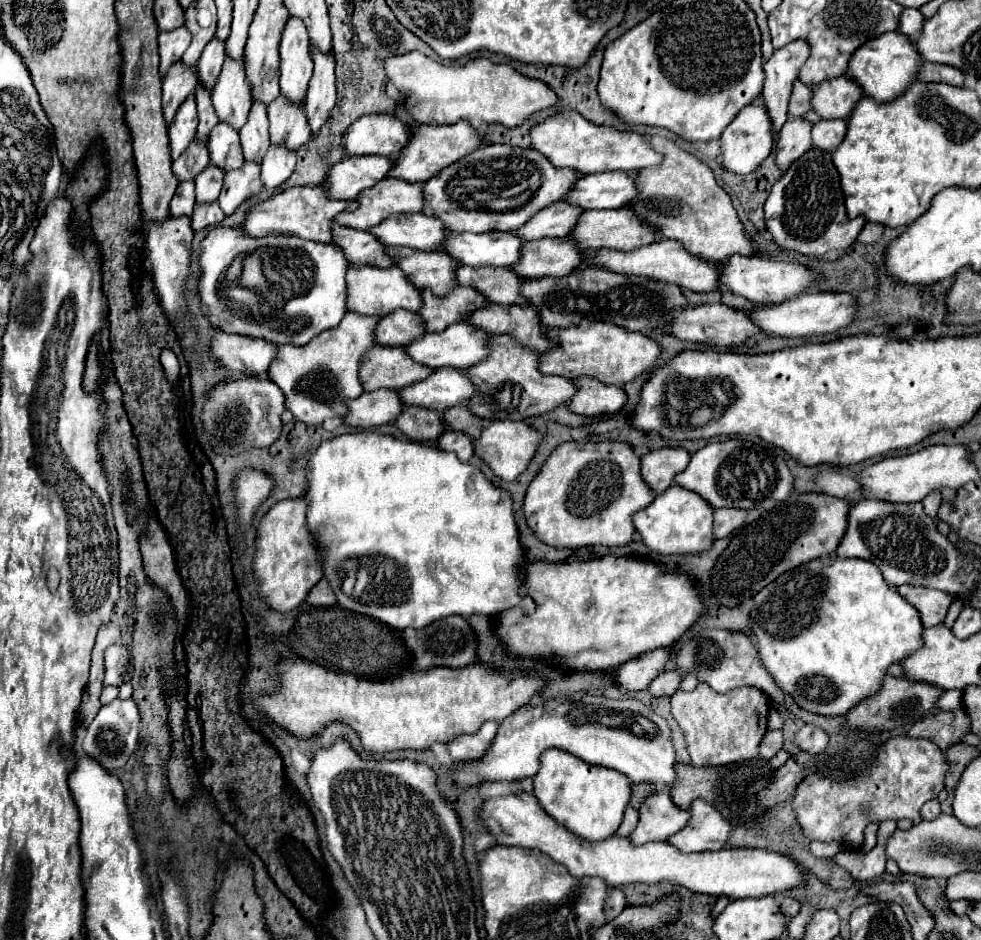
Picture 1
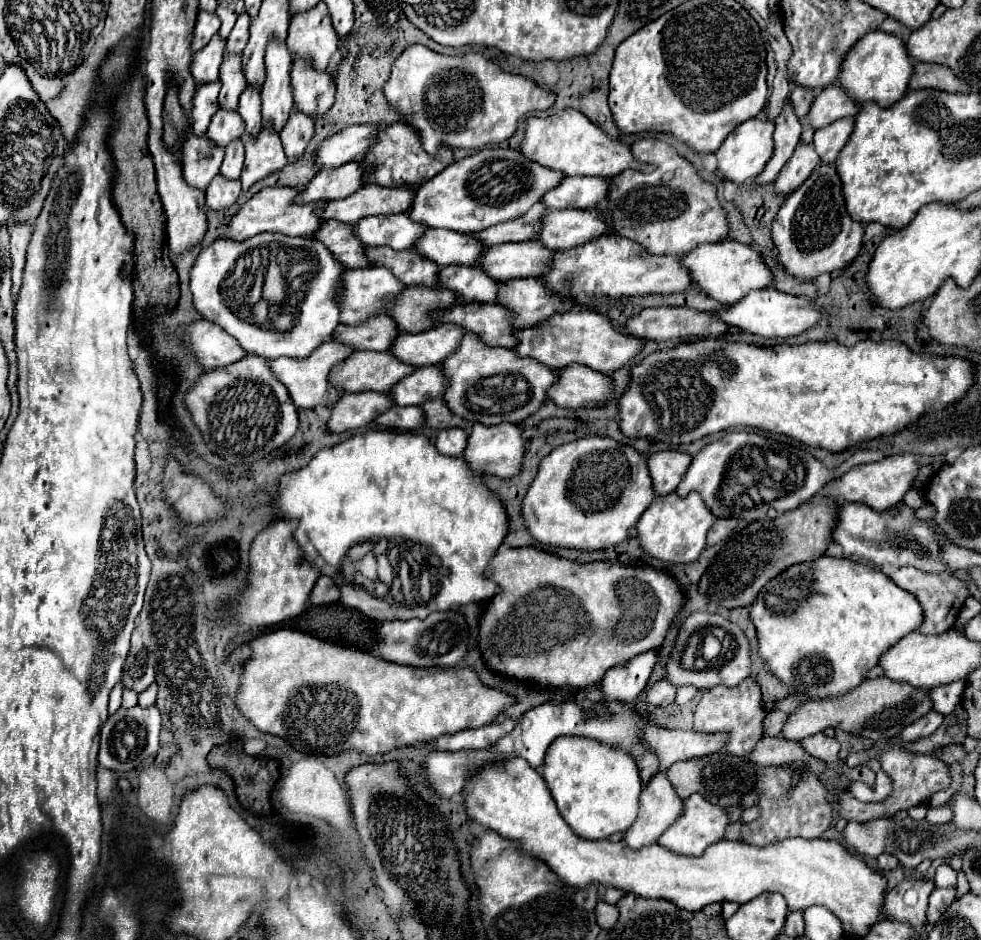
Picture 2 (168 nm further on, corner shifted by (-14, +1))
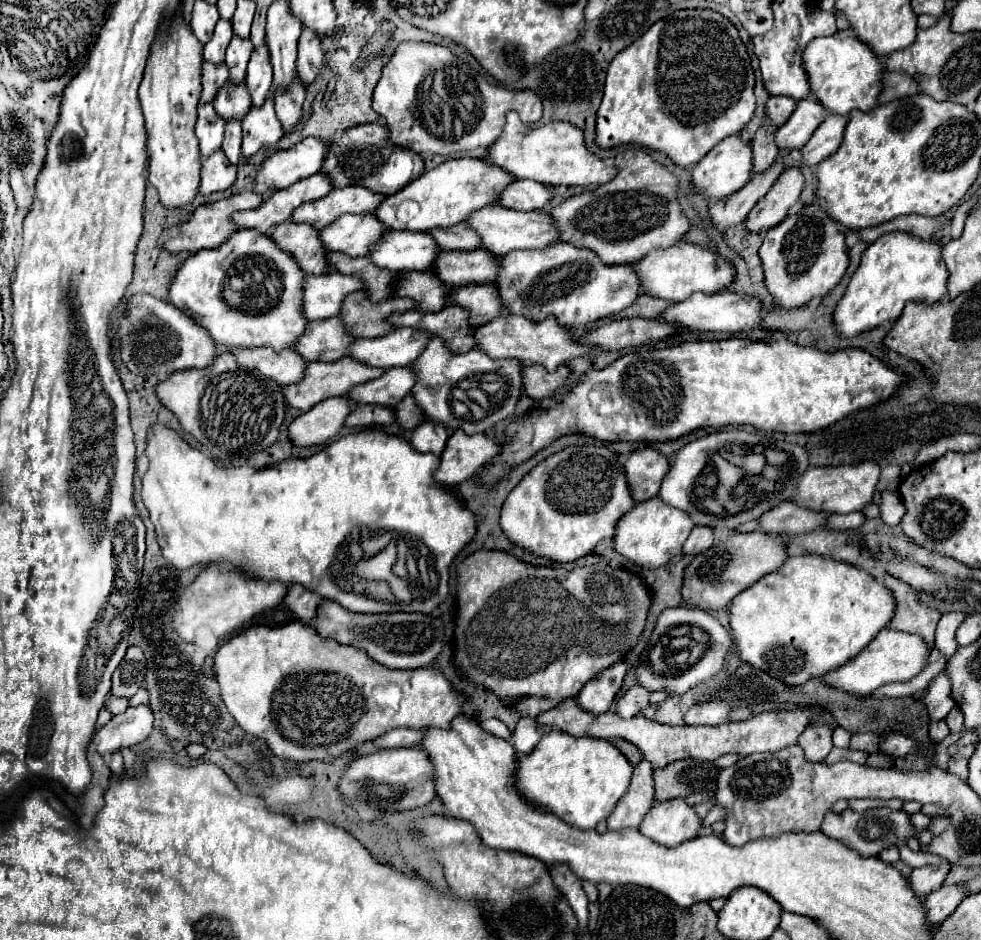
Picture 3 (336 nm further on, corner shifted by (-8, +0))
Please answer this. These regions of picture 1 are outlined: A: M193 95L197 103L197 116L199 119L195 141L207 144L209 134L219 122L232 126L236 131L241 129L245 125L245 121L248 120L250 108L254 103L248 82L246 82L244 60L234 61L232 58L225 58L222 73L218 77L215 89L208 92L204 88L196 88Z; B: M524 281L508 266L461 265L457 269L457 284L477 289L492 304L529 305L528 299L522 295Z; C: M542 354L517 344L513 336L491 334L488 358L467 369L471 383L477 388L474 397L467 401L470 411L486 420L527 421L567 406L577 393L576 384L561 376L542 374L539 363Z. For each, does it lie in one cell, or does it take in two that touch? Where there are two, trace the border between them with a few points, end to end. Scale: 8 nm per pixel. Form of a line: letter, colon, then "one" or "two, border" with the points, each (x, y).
A: two, border (211, 92), (211, 103), (216, 118), (219, 121)
B: one
C: one

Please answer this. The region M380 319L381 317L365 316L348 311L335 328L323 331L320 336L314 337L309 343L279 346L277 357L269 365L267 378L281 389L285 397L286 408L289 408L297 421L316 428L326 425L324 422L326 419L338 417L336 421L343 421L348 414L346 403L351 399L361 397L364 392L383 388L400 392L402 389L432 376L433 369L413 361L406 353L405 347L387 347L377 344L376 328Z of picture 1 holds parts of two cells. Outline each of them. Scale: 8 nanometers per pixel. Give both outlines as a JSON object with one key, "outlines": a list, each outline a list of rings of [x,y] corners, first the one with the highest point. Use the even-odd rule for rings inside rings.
{"outlines":[[[[348,311],[344,319],[332,329],[327,329],[314,337],[304,345],[281,345],[277,357],[269,365],[267,378],[272,380],[281,389],[285,397],[286,408],[293,414],[294,418],[309,426],[324,426],[326,419],[338,419],[343,421],[348,414],[346,403],[351,399],[361,397],[365,392],[359,378],[360,365],[364,354],[377,345],[376,328],[381,317],[365,316],[360,313]]],[[[380,344],[364,354],[359,378],[365,392],[378,389],[402,389],[432,376],[433,369],[422,365],[406,353],[405,347],[387,347]]]]}

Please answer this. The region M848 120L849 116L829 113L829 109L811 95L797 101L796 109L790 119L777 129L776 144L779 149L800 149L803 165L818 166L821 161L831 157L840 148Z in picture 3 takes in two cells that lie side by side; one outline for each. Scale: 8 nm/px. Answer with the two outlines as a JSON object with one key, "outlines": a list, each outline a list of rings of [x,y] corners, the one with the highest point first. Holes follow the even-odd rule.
{"outlines":[[[[813,95],[797,101],[790,119],[777,129],[775,140],[778,148],[802,150],[802,146],[808,143],[828,113],[829,109]]],[[[828,113],[808,143],[802,146],[802,164],[811,167],[818,166],[821,161],[836,153],[844,138],[844,130],[846,130],[848,120],[849,116]]]]}

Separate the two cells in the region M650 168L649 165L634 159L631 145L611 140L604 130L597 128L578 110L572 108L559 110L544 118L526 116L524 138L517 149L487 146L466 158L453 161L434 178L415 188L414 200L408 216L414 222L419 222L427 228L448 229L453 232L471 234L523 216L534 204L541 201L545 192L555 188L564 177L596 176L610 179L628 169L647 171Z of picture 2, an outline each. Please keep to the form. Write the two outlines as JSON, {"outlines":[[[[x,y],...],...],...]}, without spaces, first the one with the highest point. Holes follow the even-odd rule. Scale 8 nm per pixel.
{"outlines":[[[[568,108],[547,117],[526,116],[524,138],[517,151],[542,167],[562,172],[564,177],[596,176],[613,178],[625,170],[650,170],[650,166],[634,159],[631,145],[611,140],[604,130],[592,124],[582,112]]],[[[487,146],[466,158],[453,161],[434,178],[415,188],[408,216],[427,228],[466,234],[485,231],[495,224],[523,216],[562,178],[562,172],[528,160],[517,149]]]]}

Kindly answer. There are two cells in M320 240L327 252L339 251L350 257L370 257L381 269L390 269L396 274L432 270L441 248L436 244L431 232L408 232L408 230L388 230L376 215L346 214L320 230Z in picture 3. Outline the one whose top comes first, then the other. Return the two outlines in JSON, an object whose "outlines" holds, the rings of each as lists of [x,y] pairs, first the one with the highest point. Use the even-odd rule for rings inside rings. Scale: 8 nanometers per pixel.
{"outlines":[[[[346,214],[320,230],[327,252],[339,251],[350,257],[365,257],[382,241],[388,226],[373,214]]],[[[388,230],[367,257],[381,269],[403,274],[432,270],[441,251],[431,232]]]]}

